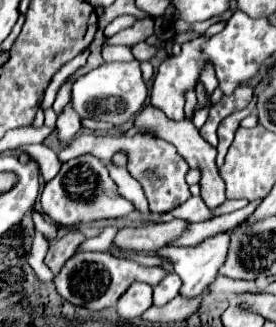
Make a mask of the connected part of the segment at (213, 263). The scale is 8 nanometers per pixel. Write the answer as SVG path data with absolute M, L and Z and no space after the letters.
M225 231L225 233L217 233L217 235L213 235L213 237L205 239L205 241L201 241L199 245L193 245L193 247L183 247L183 249L177 249L177 247L163 247L158 250L157 253L152 251L147 252L124 249L111 249L108 250L108 252L120 259L130 259L137 254L144 256L155 256L157 254L163 257L171 257L171 259L175 261L175 273L177 273L177 275L181 277L181 281L183 281L179 295L185 297L185 299L193 299L193 297L199 297L199 295L203 293L203 289L217 277L217 271L219 271L219 267L221 267L221 261L225 261L225 255L227 255L229 235L231 235L231 231Z

